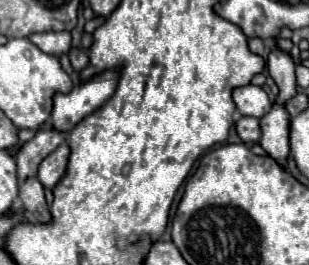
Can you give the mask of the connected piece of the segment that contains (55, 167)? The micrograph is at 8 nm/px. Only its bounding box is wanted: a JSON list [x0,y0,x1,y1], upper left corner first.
[38,144,70,188]

